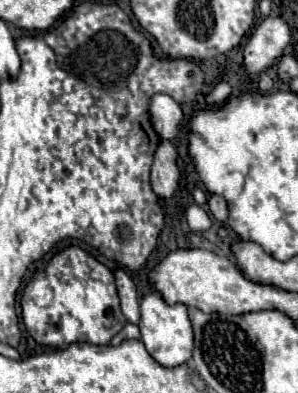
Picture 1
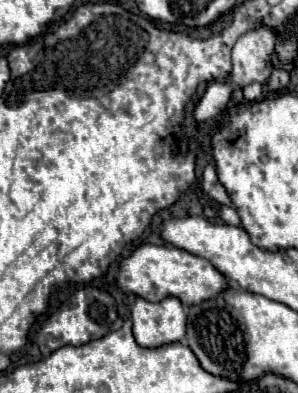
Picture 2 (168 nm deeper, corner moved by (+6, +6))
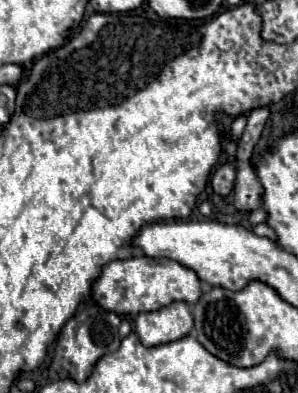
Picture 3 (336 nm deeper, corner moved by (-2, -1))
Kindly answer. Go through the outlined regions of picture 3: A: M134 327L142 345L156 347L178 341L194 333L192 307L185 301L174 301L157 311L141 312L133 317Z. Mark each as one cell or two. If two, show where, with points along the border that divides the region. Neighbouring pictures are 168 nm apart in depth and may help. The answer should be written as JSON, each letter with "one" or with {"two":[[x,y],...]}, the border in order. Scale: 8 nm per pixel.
{"A":"one"}

